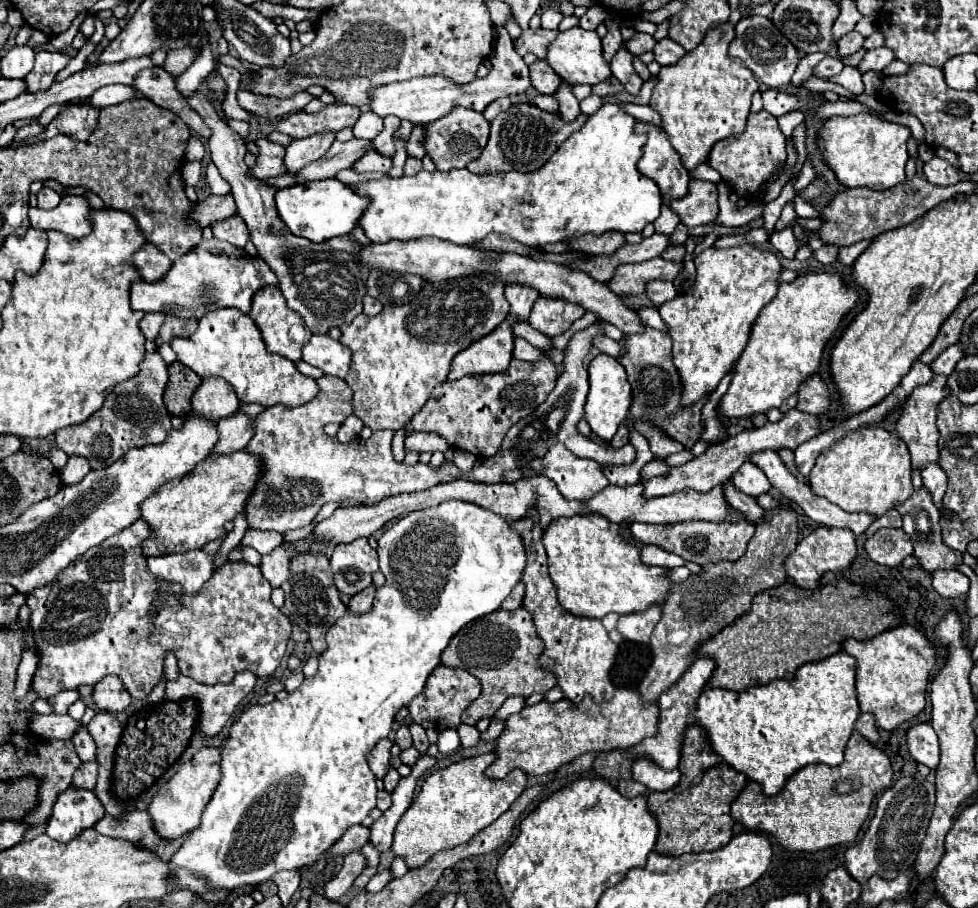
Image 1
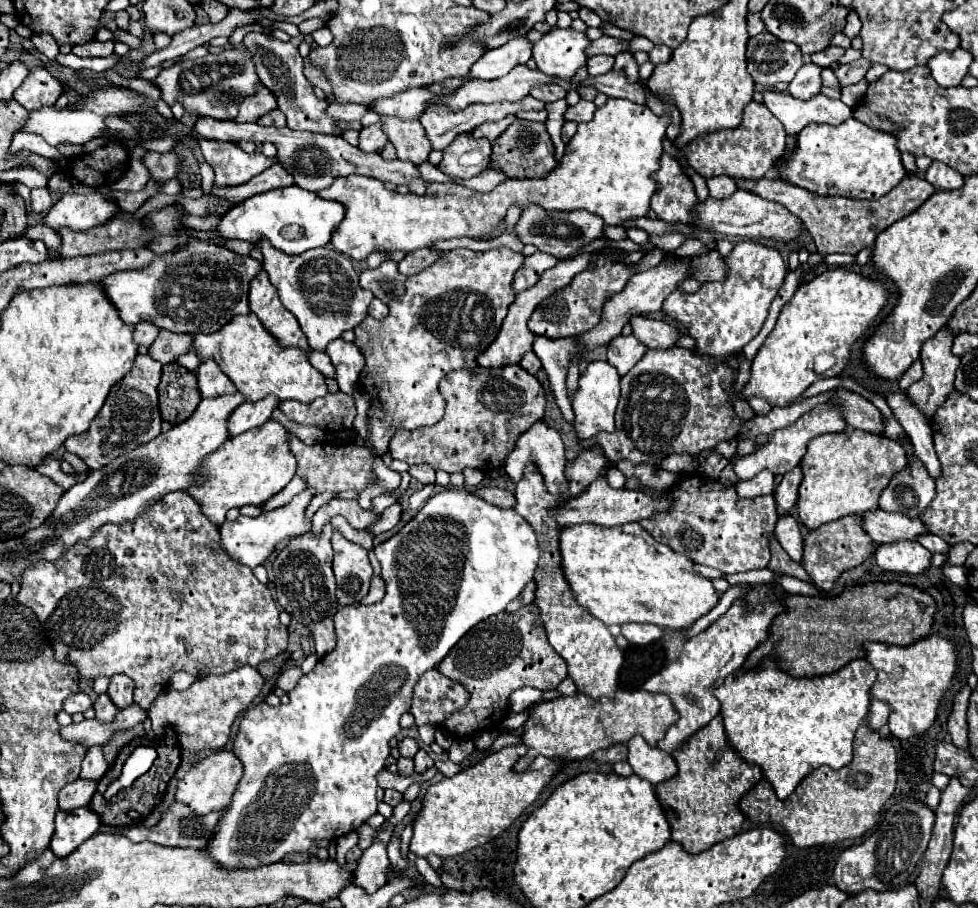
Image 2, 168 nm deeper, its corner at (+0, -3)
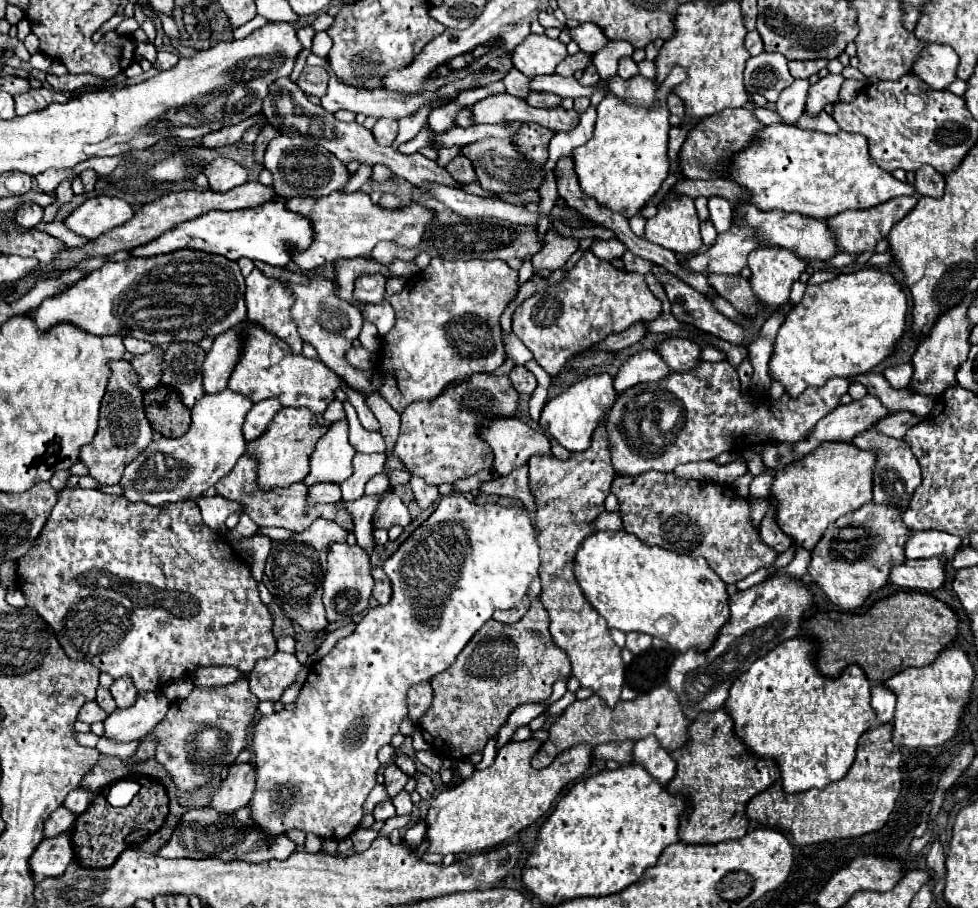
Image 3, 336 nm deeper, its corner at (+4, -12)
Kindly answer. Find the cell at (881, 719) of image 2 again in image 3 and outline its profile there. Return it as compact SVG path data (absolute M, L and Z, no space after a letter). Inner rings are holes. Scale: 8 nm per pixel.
M877 684L871 690L871 706L877 714L877 720L881 724L887 724L893 720L893 712L895 712L895 694L891 690L887 690L885 686Z

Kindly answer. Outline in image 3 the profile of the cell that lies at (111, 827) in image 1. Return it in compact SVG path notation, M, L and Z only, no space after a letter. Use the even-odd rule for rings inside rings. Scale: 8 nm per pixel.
M249 806L233 812L233 814L219 814L213 808L191 808L187 810L177 828L173 830L173 836L169 842L157 852L163 858L219 858L223 862L233 860L271 860L271 858L289 858L297 850L295 842L291 842L287 836L279 836L273 842L263 842L263 834L255 828L255 824L249 820Z

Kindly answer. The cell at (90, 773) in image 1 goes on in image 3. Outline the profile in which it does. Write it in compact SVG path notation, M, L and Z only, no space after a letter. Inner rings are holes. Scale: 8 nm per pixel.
M59 806L45 822L45 838L71 830L73 822L75 822L75 814L71 814L71 810L65 810L65 806Z

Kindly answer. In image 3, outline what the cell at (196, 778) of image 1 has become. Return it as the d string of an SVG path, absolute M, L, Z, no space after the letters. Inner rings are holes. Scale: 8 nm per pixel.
M233 764L227 778L213 790L209 806L221 814L233 814L249 804L255 790L255 772L251 764Z

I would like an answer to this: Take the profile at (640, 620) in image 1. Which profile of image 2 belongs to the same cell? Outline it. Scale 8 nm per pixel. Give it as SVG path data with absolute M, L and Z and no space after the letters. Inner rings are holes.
M625 623L621 627L621 635L627 637L633 645L649 645L663 635L663 629L649 623Z

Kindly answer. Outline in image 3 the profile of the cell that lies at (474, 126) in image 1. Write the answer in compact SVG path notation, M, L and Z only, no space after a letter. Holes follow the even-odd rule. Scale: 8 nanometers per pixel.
M457 156L453 158L445 170L451 174L451 178L455 178L457 182L461 184L467 184L467 182L475 182L477 180L477 174L475 170L471 168L471 160L469 158L463 158L463 156Z

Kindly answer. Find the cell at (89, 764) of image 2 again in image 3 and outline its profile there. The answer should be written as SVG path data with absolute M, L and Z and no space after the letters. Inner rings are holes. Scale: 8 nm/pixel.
M77 786L75 790L71 790L71 794L67 794L67 798L65 798L63 804L71 812L75 812L79 816L79 814L83 814L83 810L87 810L87 806L91 804L93 798L95 798L95 794L91 790L85 790L83 786Z

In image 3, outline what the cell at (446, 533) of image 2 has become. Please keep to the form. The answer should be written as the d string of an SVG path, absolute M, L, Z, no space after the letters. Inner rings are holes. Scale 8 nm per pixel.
M451 494L451 496L443 496L437 504L437 508L433 510L433 514L415 530L411 532L411 536L397 548L397 552L385 560L383 564L385 574L389 576L389 582L393 586L393 594L389 604L385 606L375 606L371 608L363 620L355 626L355 630L341 638L335 648L323 656L319 662L315 662L315 666L311 666L311 672L295 700L295 710L293 712L277 712L277 714L269 714L269 716L261 716L261 720L255 724L253 728L253 740L251 740L251 750L253 750L253 764L255 764L255 794L249 802L251 808L251 820L255 822L255 826L261 830L261 834L265 836L265 840L273 840L279 838L281 834L287 834L289 830L301 830L301 832L313 832L317 838L321 840L337 840L341 842L343 838L347 838L349 834L353 834L357 830L357 826L361 824L363 818L363 804L371 792L371 788L377 784L377 770L379 770L379 760L377 760L377 752L391 742L391 738L399 732L399 726L403 722L403 718L407 718L407 690L423 680L431 680L435 674L439 674L441 670L447 670L457 654L465 648L465 644L473 638L473 634L477 630L481 630L481 626L491 620L495 610L507 610L513 608L527 592L529 584L533 578L537 578L537 570L539 570L539 546L535 540L535 530L531 530L531 520L529 514L525 512L525 508L505 508L499 504L475 504L469 502L463 494Z

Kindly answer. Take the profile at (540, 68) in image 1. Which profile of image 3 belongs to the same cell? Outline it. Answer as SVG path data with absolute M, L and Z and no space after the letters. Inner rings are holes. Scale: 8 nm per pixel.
M531 92L525 100L531 106L535 106L535 108L555 108L555 106L561 104L561 98L559 96L547 94L547 92Z

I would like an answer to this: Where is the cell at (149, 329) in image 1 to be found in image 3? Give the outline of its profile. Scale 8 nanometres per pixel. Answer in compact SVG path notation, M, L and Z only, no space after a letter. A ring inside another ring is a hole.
M123 338L123 344L127 348L127 352L131 354L145 354L153 348L151 342L145 342L145 340L137 340L137 338Z

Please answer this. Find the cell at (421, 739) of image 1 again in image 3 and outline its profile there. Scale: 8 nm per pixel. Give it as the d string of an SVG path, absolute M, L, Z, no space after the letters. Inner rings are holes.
M415 772L415 774L413 774L413 778L417 780L417 792L421 794L421 798L423 798L423 800L431 798L431 796L433 796L433 792L435 792L435 786L433 786L431 778L429 778L427 774L423 774L423 772Z

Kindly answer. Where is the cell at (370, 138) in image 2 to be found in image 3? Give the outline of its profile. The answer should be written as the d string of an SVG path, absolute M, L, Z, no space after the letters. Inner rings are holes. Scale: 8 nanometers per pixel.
M387 118L377 120L371 132L373 132L375 140L379 142L379 146L391 146L395 136L397 136L397 122L395 120L387 120Z

